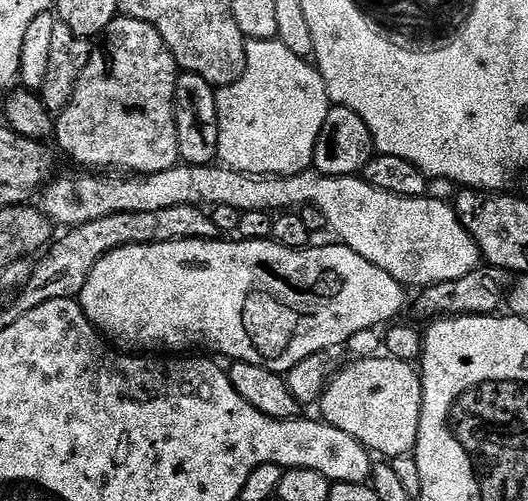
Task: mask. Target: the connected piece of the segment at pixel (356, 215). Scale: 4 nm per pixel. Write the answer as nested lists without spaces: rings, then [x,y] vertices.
[[[179,164],[164,172],[137,176],[97,178],[94,172],[66,174],[47,181],[41,191],[40,209],[51,222],[62,228],[83,226],[92,220],[120,212],[160,212],[160,208],[197,206],[213,208],[228,204],[237,210],[290,212],[303,206],[315,206],[324,212],[324,220],[341,245],[364,256],[368,264],[384,268],[403,287],[435,286],[444,280],[460,280],[480,264],[476,240],[460,224],[450,202],[429,196],[409,198],[384,192],[368,184],[361,176],[328,178],[313,169],[301,174],[253,174],[231,170],[222,164],[188,166]]]

